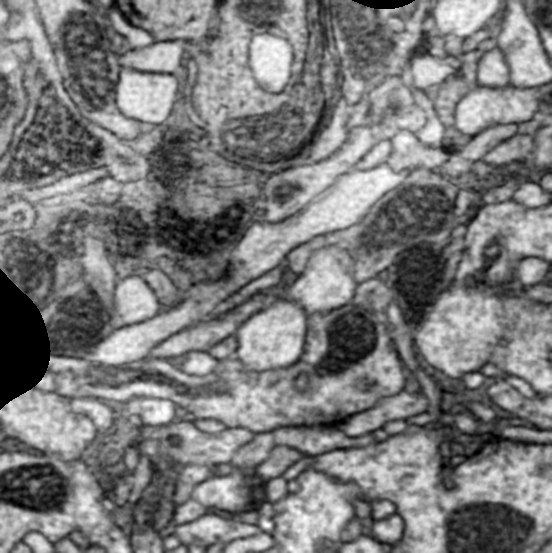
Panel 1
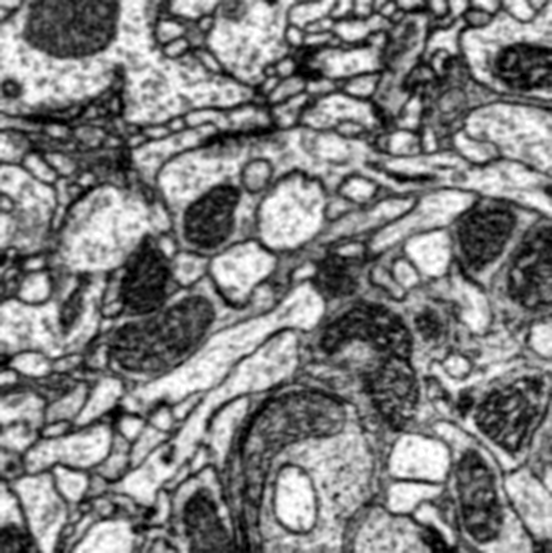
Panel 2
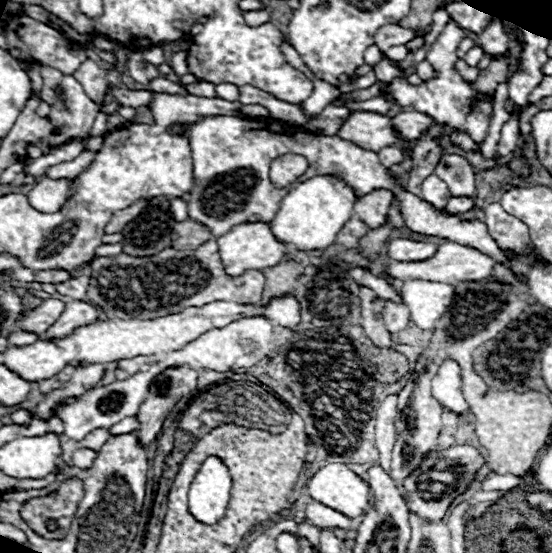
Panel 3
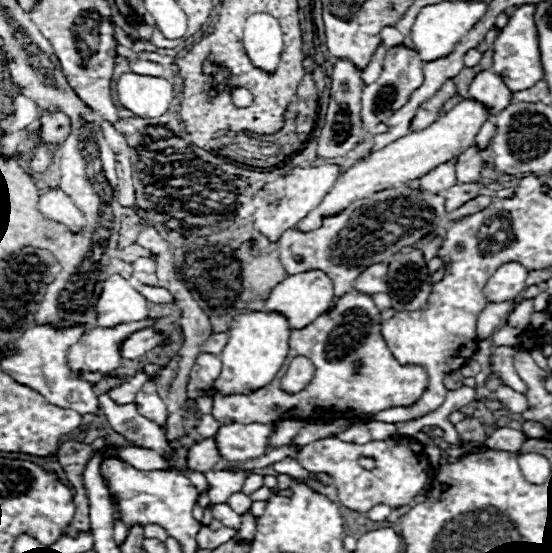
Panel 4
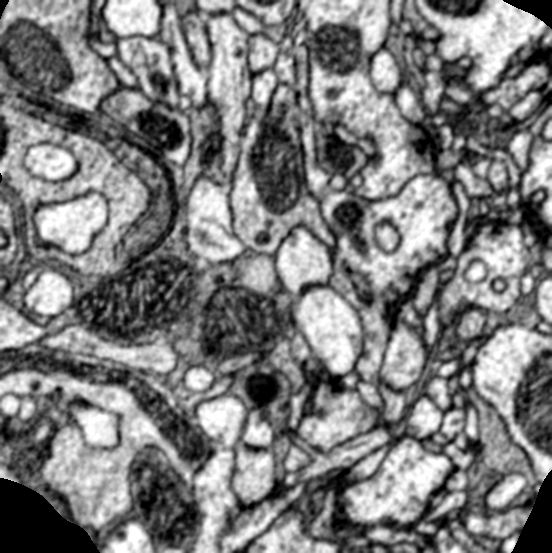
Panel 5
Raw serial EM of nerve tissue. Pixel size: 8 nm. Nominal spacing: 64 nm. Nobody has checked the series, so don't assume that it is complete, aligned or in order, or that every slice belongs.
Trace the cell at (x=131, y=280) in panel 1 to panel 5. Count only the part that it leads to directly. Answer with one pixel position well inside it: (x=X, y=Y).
(x=224, y=419)

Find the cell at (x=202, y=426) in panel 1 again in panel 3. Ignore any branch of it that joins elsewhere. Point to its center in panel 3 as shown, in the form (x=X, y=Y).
(x=390, y=155)

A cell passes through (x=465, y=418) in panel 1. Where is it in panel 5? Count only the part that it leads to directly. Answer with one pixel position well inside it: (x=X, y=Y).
(x=497, y=175)

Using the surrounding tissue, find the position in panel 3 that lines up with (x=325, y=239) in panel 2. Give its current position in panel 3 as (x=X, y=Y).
(x=331, y=253)

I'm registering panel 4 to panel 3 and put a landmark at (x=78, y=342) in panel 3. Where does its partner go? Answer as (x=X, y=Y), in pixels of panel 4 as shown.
(x=436, y=146)

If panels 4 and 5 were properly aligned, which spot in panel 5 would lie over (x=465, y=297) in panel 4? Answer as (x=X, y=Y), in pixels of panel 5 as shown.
(x=376, y=109)

